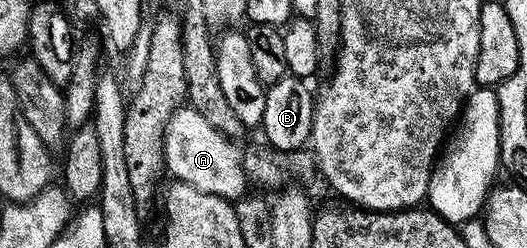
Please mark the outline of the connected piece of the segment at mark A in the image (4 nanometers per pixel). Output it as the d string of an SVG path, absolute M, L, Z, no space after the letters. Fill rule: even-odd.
M182 105L173 112L172 118L163 125L163 165L181 183L188 184L201 193L229 195L228 168L234 167L240 156L240 146L229 140L220 131L210 126L206 118L189 105Z

